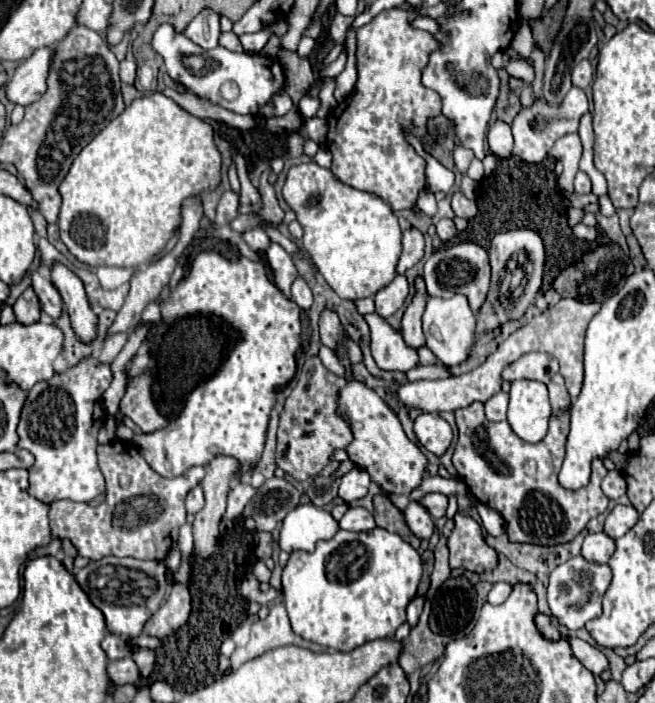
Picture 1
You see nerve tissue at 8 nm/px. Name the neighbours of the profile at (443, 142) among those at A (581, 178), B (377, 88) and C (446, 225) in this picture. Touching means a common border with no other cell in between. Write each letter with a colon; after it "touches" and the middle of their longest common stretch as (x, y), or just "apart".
A: apart
B: touches (425, 123)
C: apart

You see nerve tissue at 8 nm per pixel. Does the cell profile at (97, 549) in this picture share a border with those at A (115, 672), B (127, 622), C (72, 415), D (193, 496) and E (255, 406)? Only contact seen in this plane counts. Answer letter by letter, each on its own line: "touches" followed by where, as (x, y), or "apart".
A: apart
B: touches (127, 556)
C: touches (100, 469)
D: touches (186, 495)
E: touches (157, 471)

